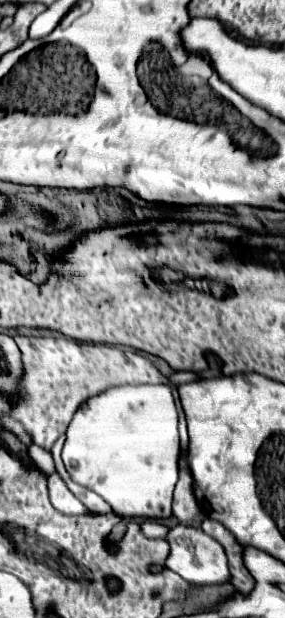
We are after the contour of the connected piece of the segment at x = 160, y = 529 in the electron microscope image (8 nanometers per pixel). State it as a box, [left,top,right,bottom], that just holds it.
[142,519,170,539]

